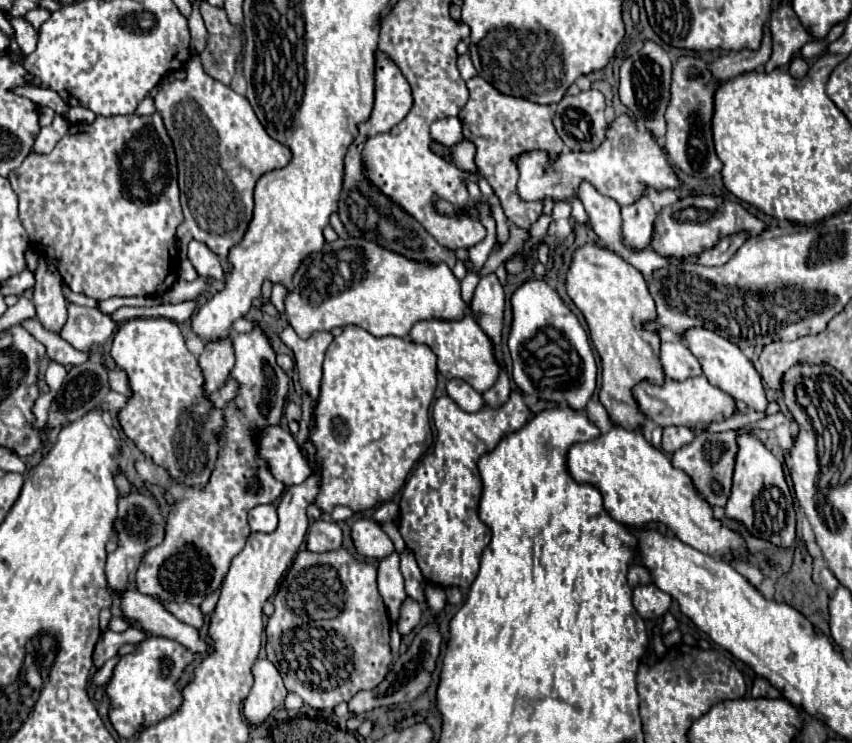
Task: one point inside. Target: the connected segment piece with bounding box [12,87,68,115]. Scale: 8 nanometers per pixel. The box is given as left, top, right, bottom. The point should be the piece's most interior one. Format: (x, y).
(42, 97)

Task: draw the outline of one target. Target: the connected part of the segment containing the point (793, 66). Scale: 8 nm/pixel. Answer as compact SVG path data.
M794 57L794 59L790 61L790 75L792 75L792 77L800 79L800 77L806 75L806 71L808 71L808 63L806 63L802 57Z

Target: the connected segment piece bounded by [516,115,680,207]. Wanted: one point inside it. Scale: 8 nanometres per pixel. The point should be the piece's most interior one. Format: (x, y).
(629, 161)

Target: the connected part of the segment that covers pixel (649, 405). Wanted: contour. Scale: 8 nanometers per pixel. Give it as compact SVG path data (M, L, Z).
M704 375L688 377L684 381L672 381L670 377L666 377L662 385L656 385L656 383L650 383L644 379L634 385L632 395L638 403L638 409L660 427L684 425L694 431L704 431L712 421L728 419L736 411L734 399L728 393L724 393L722 389L710 385Z

